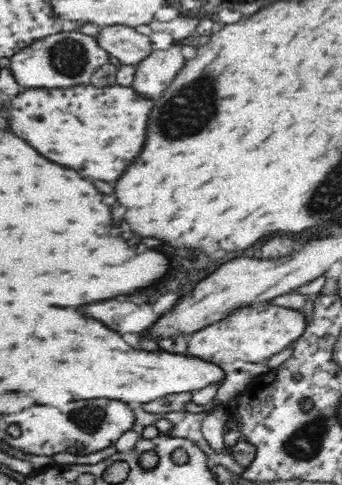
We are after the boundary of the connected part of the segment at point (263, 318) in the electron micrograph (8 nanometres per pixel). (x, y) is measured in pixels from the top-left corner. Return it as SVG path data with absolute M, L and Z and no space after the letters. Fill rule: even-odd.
M259 303L235 310L225 319L190 334L188 341L190 347L187 349L190 355L206 355L206 359L218 359L218 363L222 363L222 368L226 371L226 379L214 396L212 407L205 415L218 411L220 405L236 399L254 377L268 373L270 358L282 353L294 341L300 339L307 329L306 323L308 321L302 311Z

